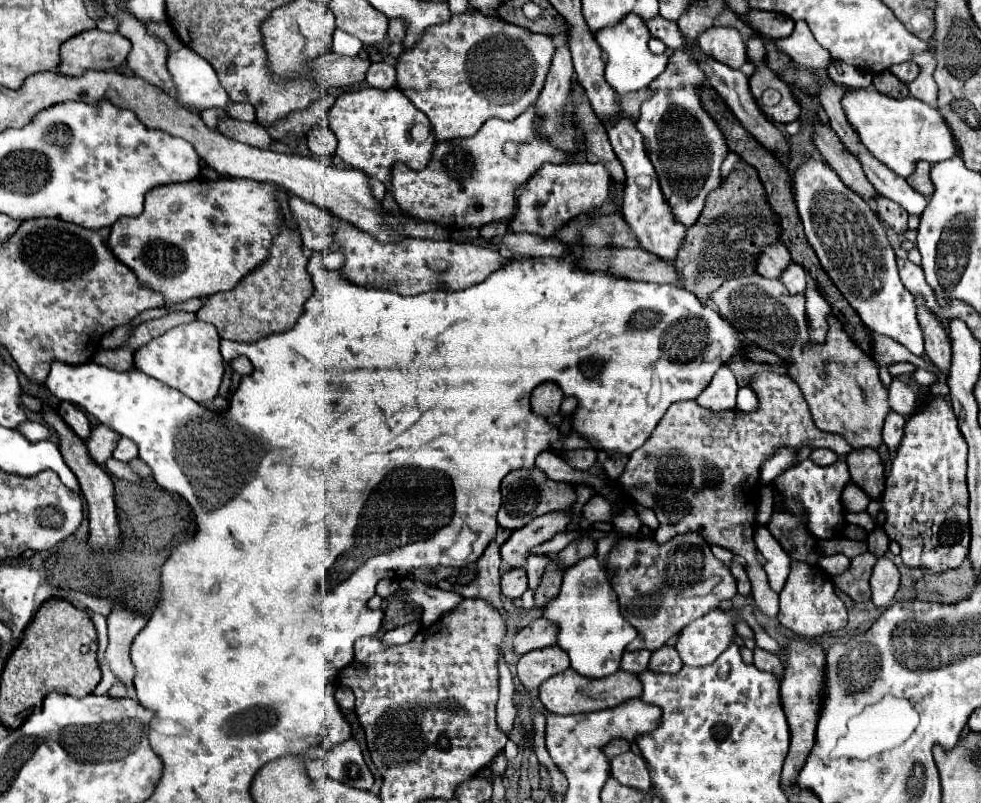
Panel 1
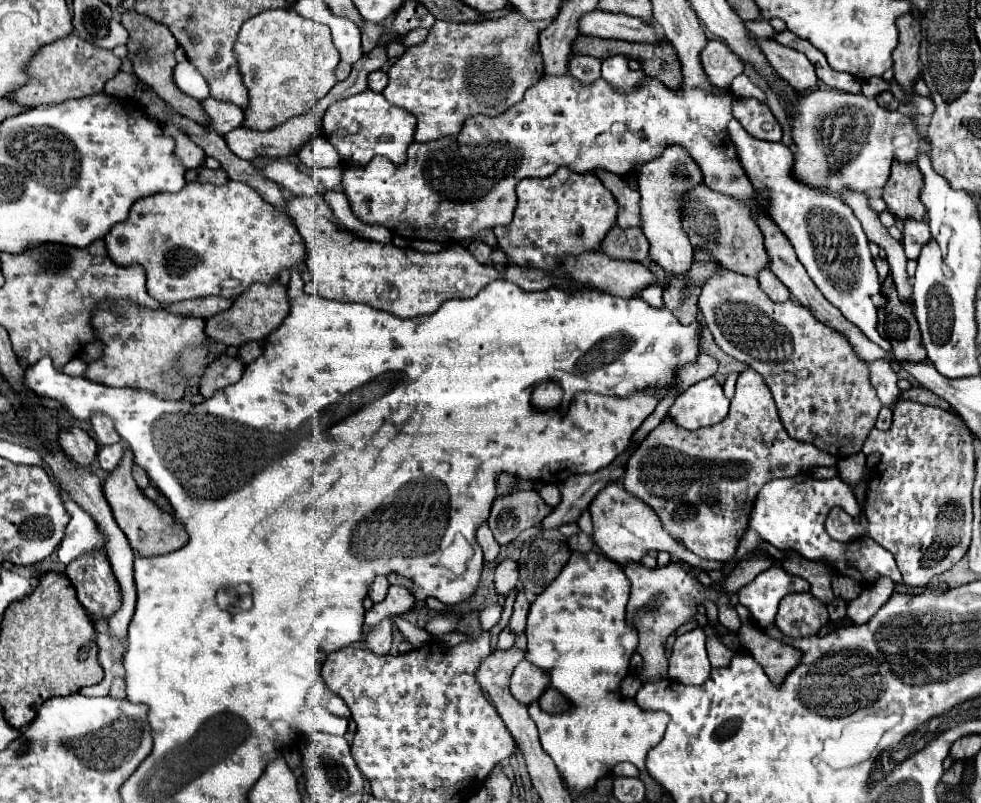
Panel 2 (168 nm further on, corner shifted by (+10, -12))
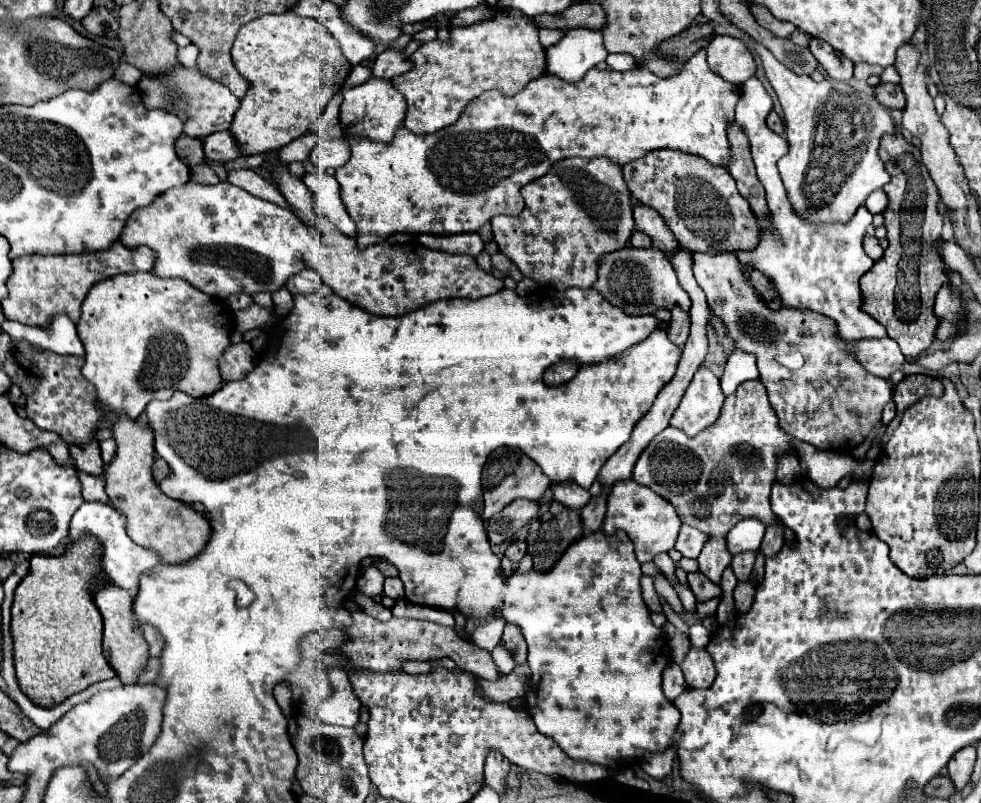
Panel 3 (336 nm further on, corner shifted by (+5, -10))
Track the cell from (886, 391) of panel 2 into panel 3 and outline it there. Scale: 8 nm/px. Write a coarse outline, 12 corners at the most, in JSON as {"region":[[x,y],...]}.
{"region":[[862,338],[850,354],[884,380],[906,362],[896,340]]}

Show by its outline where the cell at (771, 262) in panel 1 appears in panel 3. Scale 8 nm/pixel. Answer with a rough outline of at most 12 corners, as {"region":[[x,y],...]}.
{"region":[[678,150],[622,166],[684,248],[756,248],[724,166]]}

